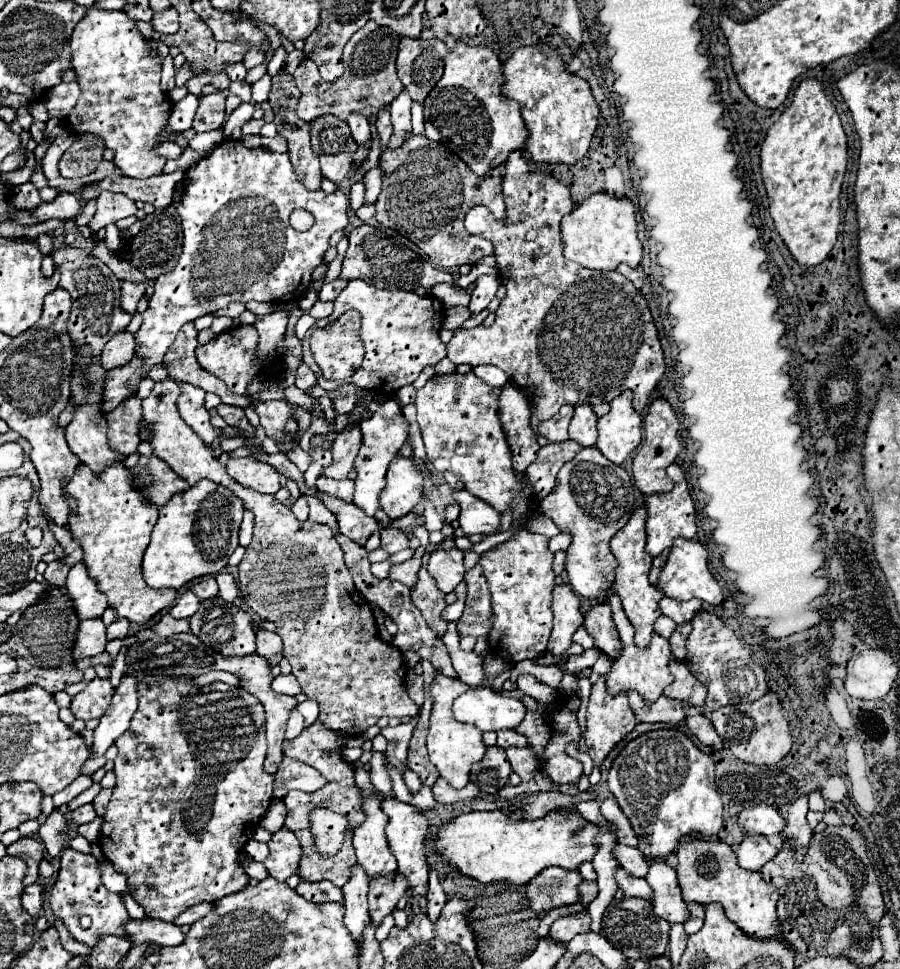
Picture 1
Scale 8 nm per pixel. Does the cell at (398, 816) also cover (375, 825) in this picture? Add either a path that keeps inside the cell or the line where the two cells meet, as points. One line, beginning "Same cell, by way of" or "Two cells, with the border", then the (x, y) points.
Two cells, with the border (382, 799), (381, 806), (387, 813), (387, 816), (389, 816), (389, 825), (385, 828), (385, 832), (387, 833), (387, 840), (391, 849)

